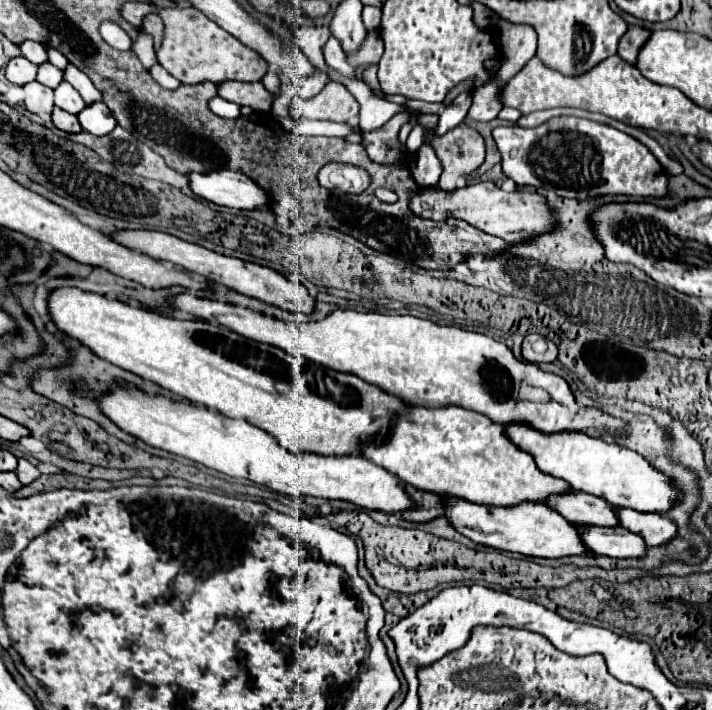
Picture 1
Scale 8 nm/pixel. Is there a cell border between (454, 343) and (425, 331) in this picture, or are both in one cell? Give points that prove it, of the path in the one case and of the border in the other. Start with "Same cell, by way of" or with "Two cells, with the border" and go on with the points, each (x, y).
Same cell, by way of (434, 332)

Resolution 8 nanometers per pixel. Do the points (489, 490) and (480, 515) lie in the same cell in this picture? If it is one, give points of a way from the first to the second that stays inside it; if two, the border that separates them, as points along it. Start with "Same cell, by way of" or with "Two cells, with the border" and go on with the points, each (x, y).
Two cells, with the border (445, 498), (473, 502), (475, 505), (503, 508), (513, 508), (521, 505), (522, 502), (533, 502), (535, 505), (546, 503)

